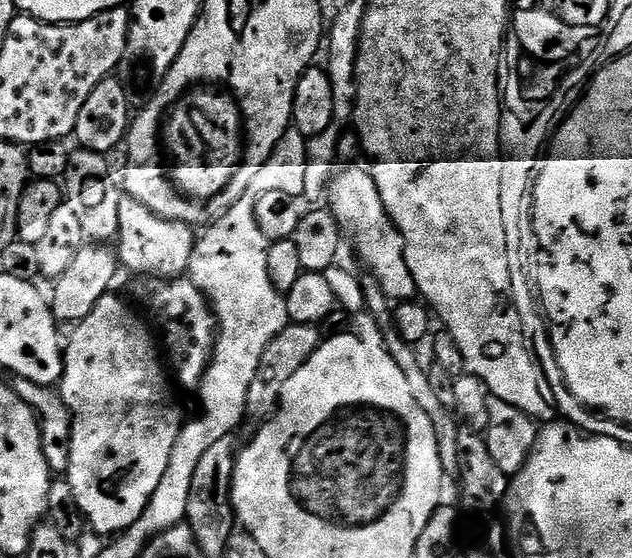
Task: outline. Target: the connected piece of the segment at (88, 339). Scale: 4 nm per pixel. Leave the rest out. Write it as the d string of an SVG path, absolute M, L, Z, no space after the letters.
M116 294L103 296L94 311L73 327L74 335L64 346L60 383L62 398L72 412L68 481L89 529L109 536L121 534L140 520L156 488L160 488L164 468L168 468L168 460L172 460L176 436L184 425L184 417L170 399L171 379L160 357L159 343L158 346L154 343L141 316Z

